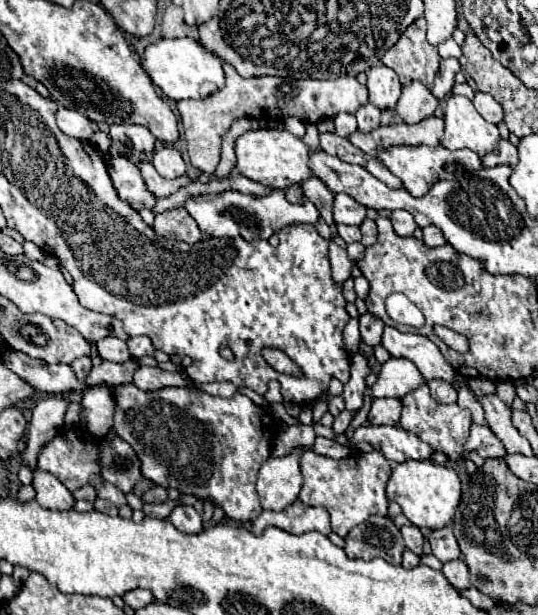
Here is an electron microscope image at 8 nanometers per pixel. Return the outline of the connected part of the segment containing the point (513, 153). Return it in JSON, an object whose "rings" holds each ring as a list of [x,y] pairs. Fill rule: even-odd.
{"rings":[[[500,141],[498,149],[492,155],[482,157],[484,167],[496,167],[496,165],[510,165],[514,167],[518,163],[518,149],[510,141]]]}

